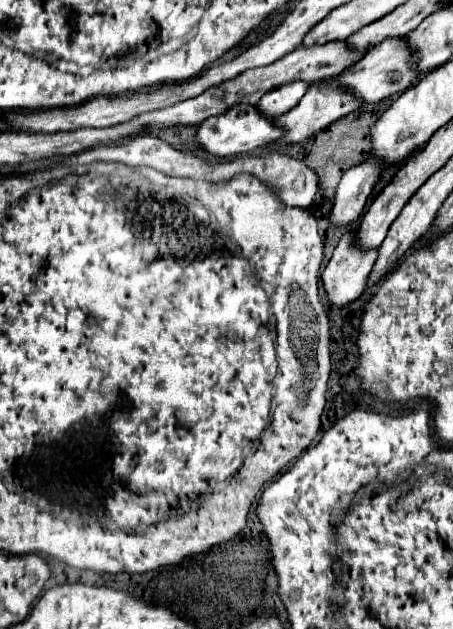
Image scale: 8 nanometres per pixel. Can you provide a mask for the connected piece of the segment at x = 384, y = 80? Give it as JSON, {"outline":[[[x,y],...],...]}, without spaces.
{"outline":[[[390,40],[388,44],[382,44],[382,48],[372,48],[372,52],[368,52],[368,56],[364,56],[362,60],[354,62],[348,68],[344,68],[338,76],[334,76],[334,80],[338,82],[340,88],[344,88],[352,96],[360,98],[362,102],[376,104],[384,98],[390,98],[396,92],[404,92],[412,84],[412,80],[416,78],[416,74],[410,70],[412,60],[414,60],[414,56],[412,56],[412,52],[408,52],[408,46],[404,44],[404,40]]]}

